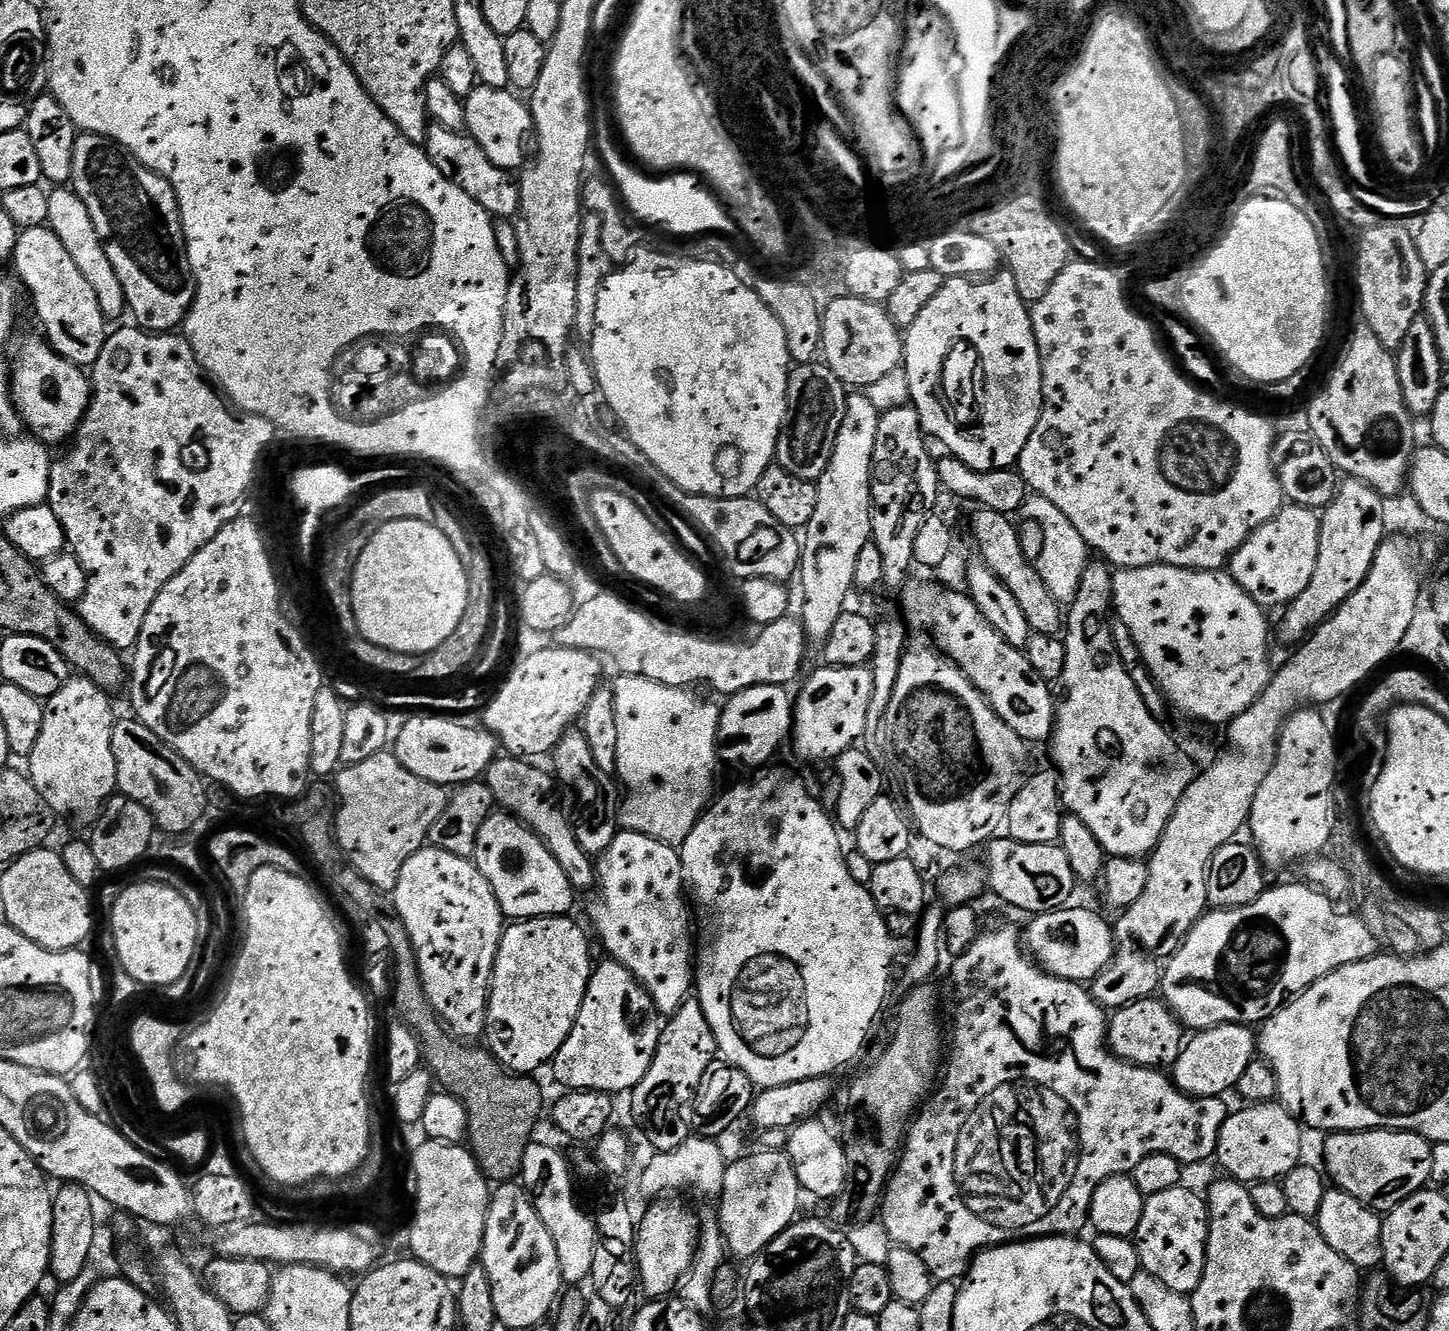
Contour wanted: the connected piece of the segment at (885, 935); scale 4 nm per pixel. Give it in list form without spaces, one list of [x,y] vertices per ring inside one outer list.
[[[788,772],[756,774],[749,784],[736,784],[725,796],[717,795],[699,822],[690,830],[684,844],[679,845],[687,891],[694,901],[698,921],[698,999],[710,1022],[719,1055],[727,1063],[745,1072],[757,1089],[777,1088],[844,1068],[864,1048],[892,984],[892,963],[898,959],[898,944],[888,929],[885,913],[880,911],[867,887],[850,878],[846,848],[840,845],[841,833],[829,809],[808,793],[808,788]]]

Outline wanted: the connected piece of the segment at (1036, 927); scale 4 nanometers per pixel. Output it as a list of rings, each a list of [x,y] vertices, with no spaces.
[[[1065,906],[1057,908],[1054,912],[1041,912],[1033,915],[1028,924],[1028,936],[1026,932],[1026,948],[1033,960],[1044,969],[1045,972],[1060,976],[1064,980],[1077,982],[1091,982],[1104,971],[1112,962],[1114,955],[1114,928],[1107,924],[1096,912],[1088,908],[1072,908]]]

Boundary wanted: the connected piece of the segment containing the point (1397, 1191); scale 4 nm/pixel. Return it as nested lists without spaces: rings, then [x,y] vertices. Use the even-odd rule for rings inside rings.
[[[1373,1128],[1370,1132],[1333,1132],[1325,1140],[1327,1179],[1377,1214],[1391,1212],[1431,1181],[1433,1143],[1418,1132]]]

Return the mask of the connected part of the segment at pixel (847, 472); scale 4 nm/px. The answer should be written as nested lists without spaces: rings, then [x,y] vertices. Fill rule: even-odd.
[[[856,390],[849,395],[846,414],[842,417],[842,430],[838,430],[838,442],[834,442],[830,466],[826,466],[826,474],[822,474],[816,484],[818,506],[814,510],[814,518],[810,518],[807,528],[802,532],[798,569],[798,581],[800,580],[801,586],[804,587],[804,605],[801,606],[798,616],[804,625],[809,649],[812,650],[823,649],[838,618],[845,612],[847,604],[844,603],[847,602],[848,595],[854,592],[854,566],[858,563],[858,554],[862,546],[866,546],[872,538],[872,459],[881,415],[874,402],[870,402],[870,398],[863,391]]]

